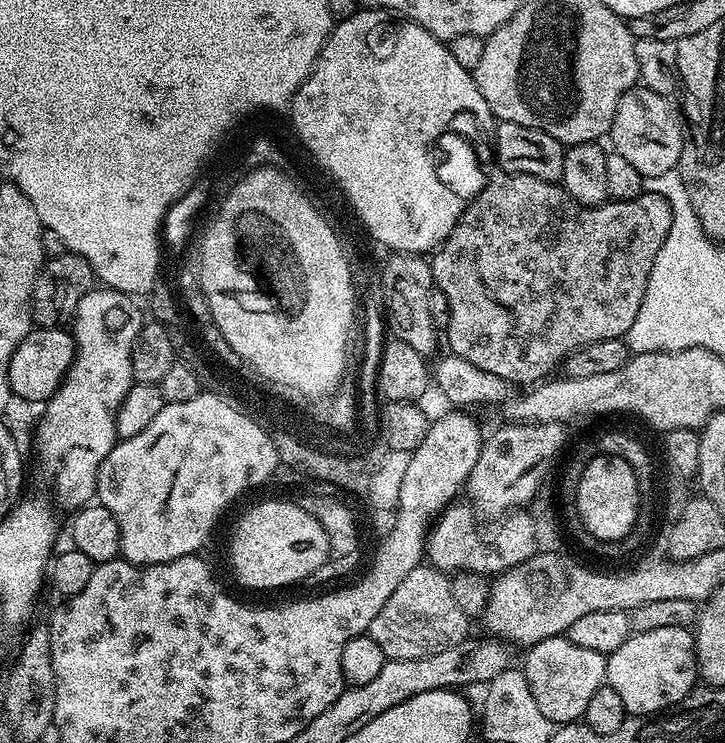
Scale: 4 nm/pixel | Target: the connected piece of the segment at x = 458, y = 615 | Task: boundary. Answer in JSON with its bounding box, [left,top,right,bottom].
[367,566,470,659]

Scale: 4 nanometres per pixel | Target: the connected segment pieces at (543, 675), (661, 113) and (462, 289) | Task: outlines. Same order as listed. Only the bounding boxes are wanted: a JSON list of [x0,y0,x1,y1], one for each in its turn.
[[522,635,608,726],[611,86,684,177],[430,171,672,386]]

